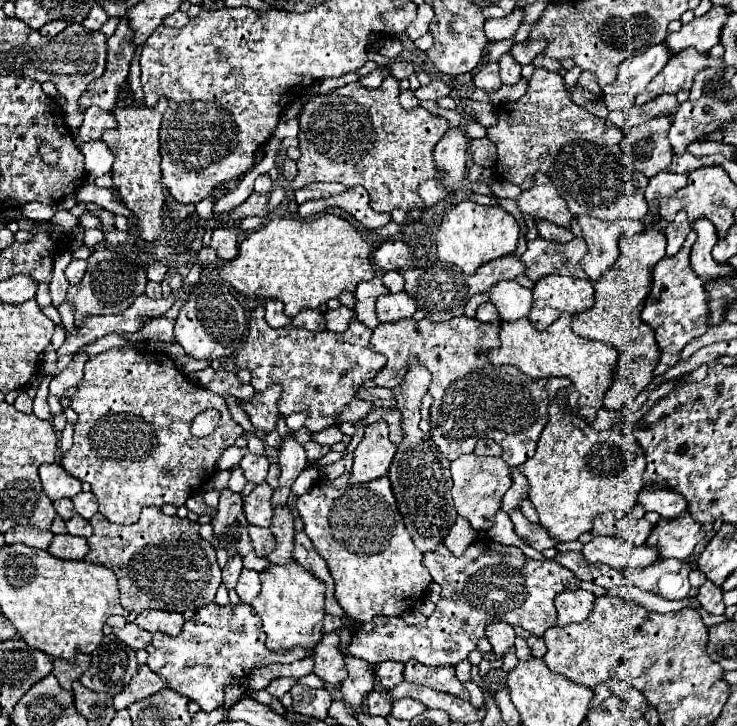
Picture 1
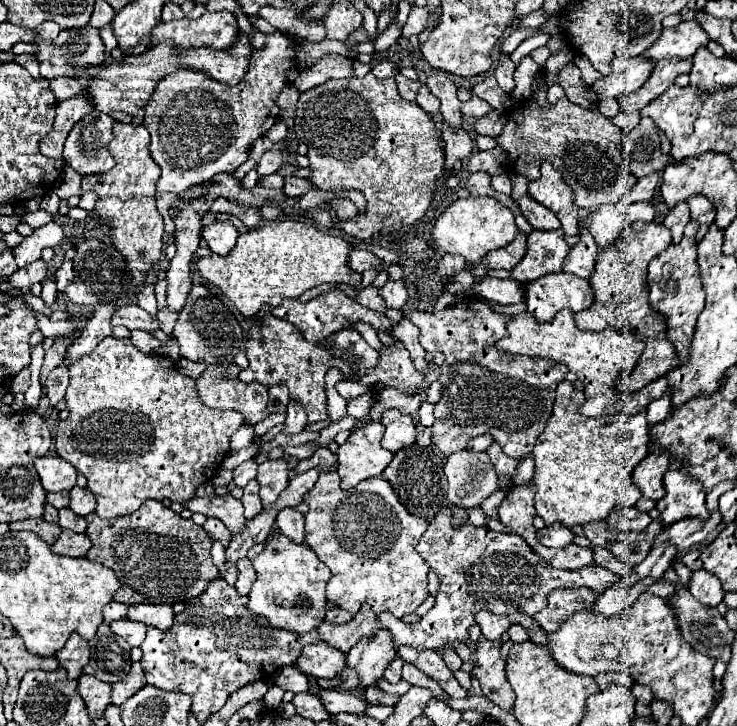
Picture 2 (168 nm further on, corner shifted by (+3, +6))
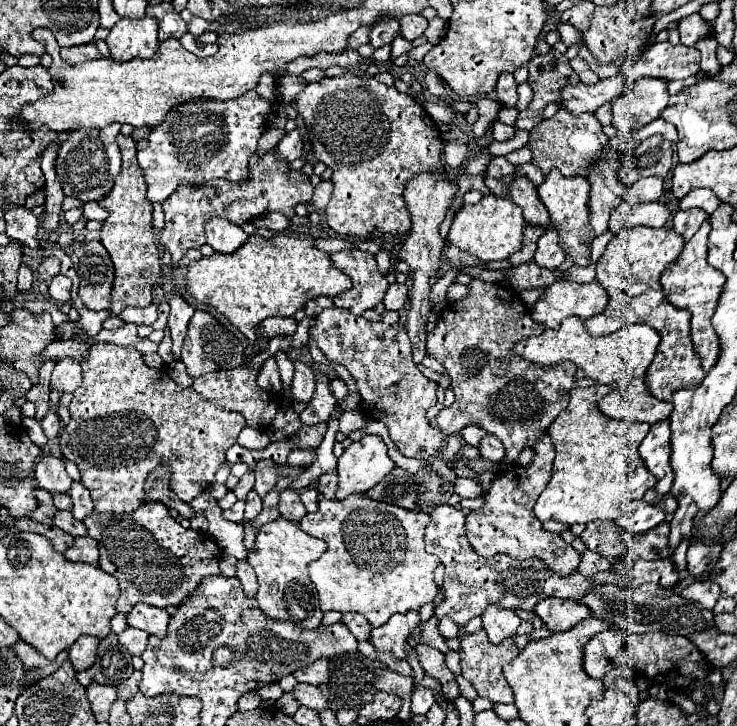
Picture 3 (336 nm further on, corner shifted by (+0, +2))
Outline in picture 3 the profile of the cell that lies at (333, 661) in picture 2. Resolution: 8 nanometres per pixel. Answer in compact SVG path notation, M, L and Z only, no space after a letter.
M318 659L308 667L296 669L292 673L298 683L308 683L308 685L322 685L328 679L328 659Z

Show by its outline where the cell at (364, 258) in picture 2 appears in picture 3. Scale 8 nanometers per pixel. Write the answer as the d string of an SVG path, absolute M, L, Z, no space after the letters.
M348 249L348 251L332 253L330 259L332 259L332 263L334 263L336 267L340 267L340 271L342 271L344 275L348 275L348 277L352 279L352 289L346 291L346 293L342 293L342 295L334 297L321 296L306 301L306 307L304 307L306 315L318 317L320 311L322 311L322 309L328 309L328 307L342 307L342 309L352 311L354 315L362 315L366 309L374 309L376 303L382 301L382 297L384 297L384 293L386 293L389 283L386 281L386 277L378 271L376 259L374 259L372 253L358 251L358 249Z

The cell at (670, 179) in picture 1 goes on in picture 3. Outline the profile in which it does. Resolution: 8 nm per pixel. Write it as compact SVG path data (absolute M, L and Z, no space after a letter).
M646 177L634 183L634 187L628 187L622 197L628 205L646 203L646 201L658 201L664 191L664 183L658 177Z

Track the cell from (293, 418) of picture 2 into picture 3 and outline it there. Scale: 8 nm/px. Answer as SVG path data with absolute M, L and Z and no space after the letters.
M294 361L294 367L296 367L296 373L292 379L292 395L298 403L308 403L314 395L314 387L316 387L314 371L308 365L298 363L298 361Z

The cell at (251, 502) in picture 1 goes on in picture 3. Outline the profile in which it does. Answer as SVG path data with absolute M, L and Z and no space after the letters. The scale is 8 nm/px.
M252 489L248 493L248 499L246 499L246 511L244 511L244 521L252 521L262 509L262 499L258 497L258 493Z

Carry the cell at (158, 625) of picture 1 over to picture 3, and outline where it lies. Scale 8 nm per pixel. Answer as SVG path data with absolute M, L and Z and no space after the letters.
M138 603L138 605L132 607L132 611L126 615L126 619L128 619L128 627L142 629L148 635L164 637L170 615L166 613L166 609L158 609L158 607L152 607L152 605Z

